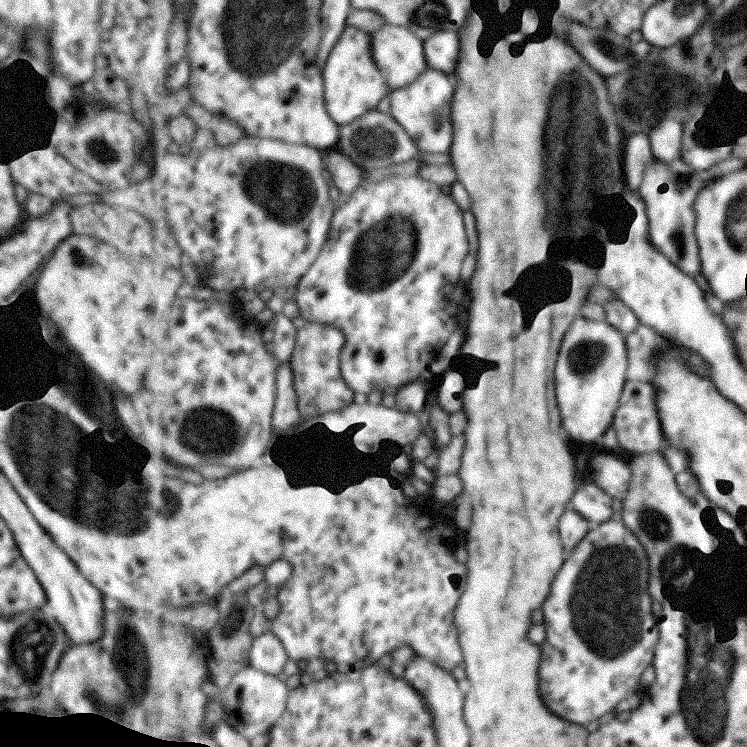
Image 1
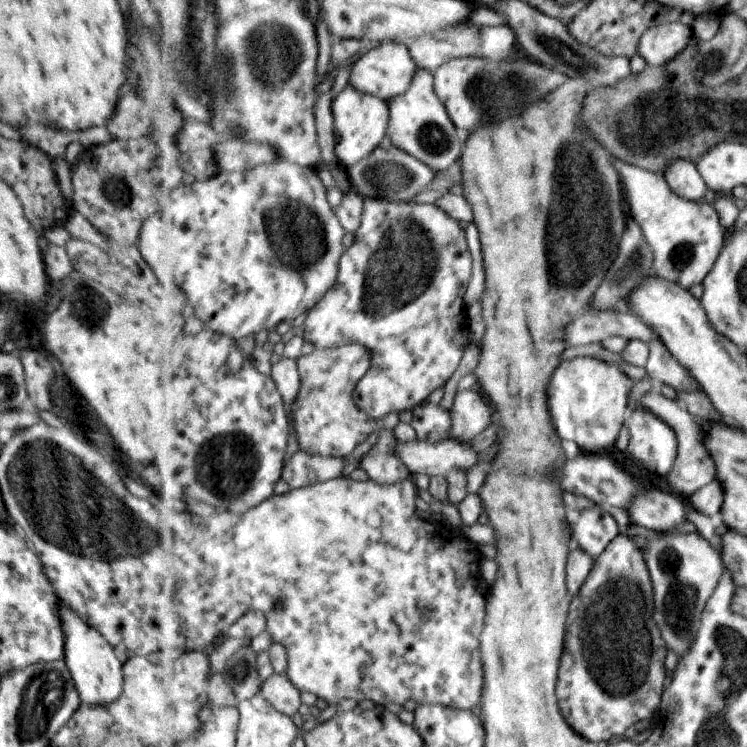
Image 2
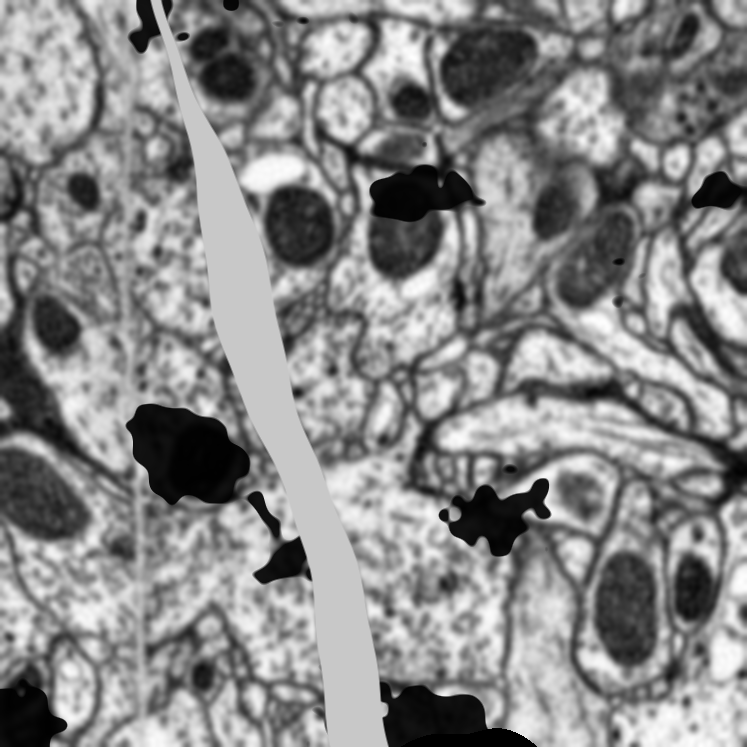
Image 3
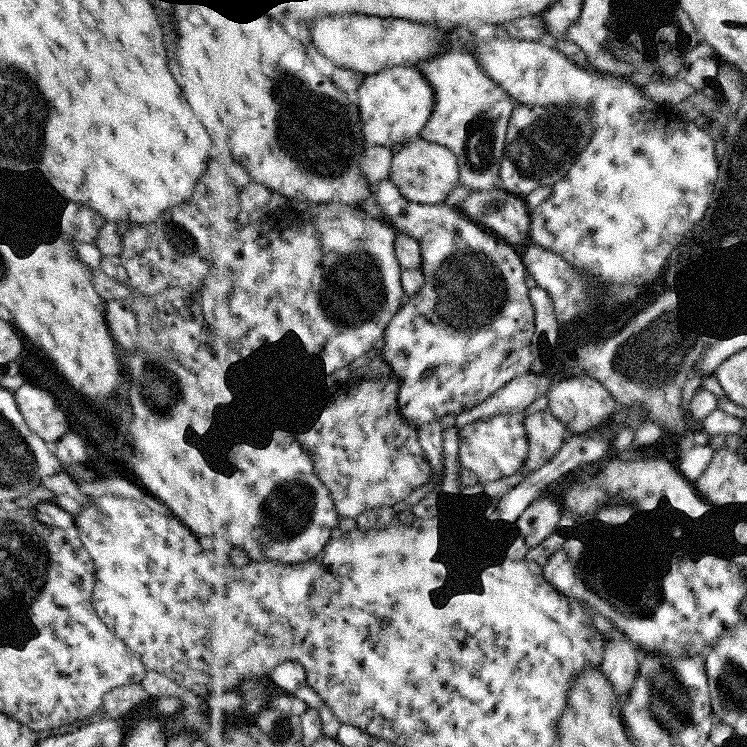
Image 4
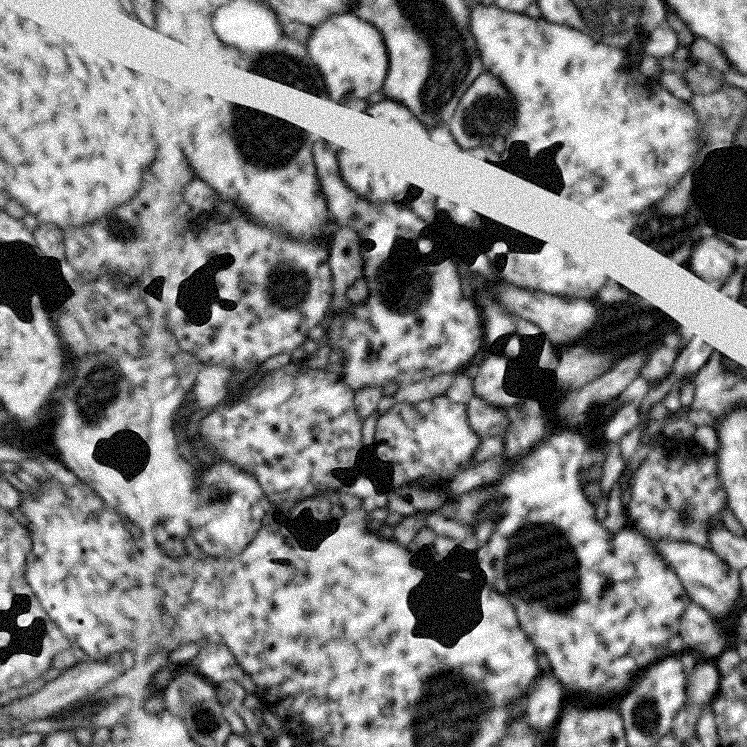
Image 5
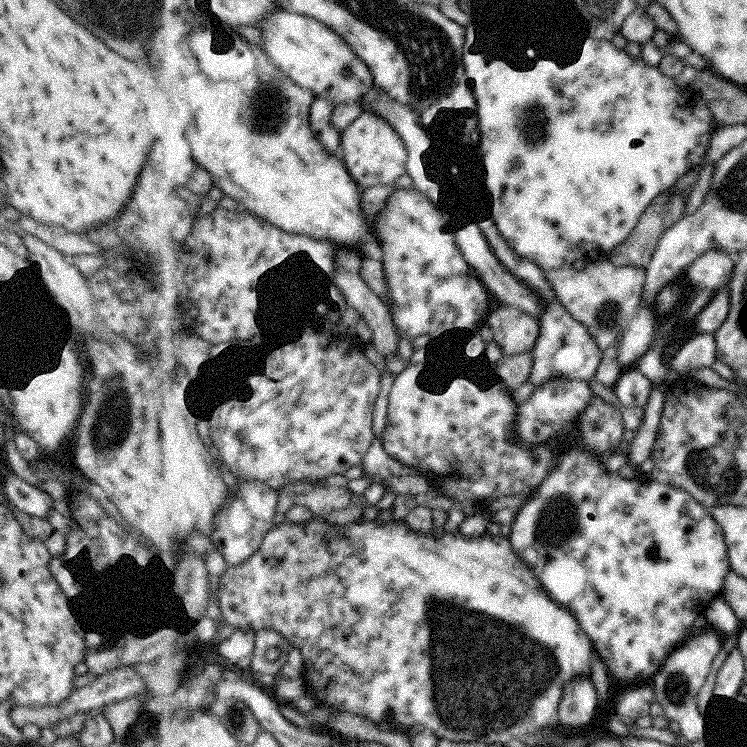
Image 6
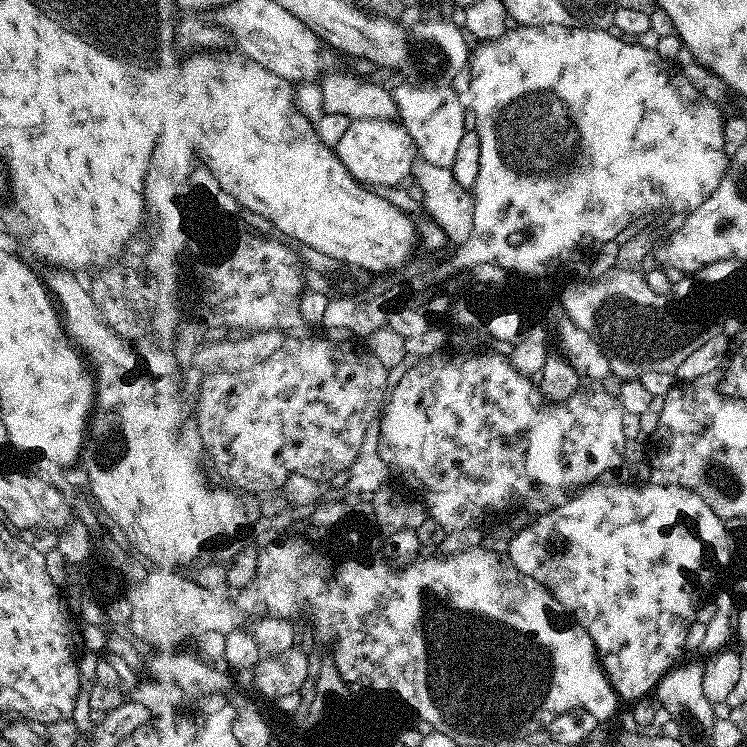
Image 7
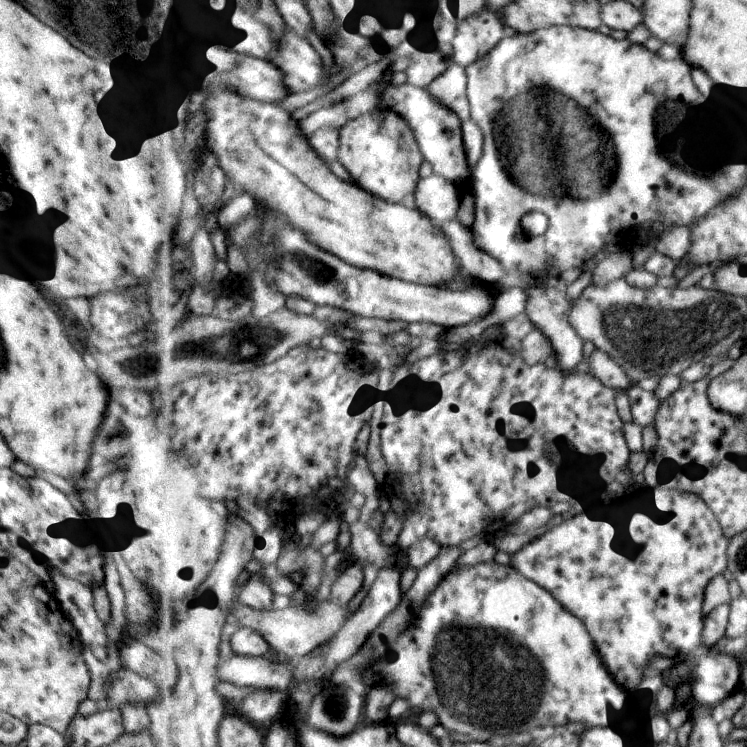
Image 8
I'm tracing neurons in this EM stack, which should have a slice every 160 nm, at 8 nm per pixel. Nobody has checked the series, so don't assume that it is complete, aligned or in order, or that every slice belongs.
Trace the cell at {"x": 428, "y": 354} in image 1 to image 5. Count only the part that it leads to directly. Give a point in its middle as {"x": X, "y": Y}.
{"x": 418, "y": 323}

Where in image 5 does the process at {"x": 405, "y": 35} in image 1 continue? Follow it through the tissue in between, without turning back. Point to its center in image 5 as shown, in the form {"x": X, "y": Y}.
{"x": 354, "y": 58}

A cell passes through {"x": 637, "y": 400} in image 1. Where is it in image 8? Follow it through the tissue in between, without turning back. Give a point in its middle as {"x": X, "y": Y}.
{"x": 701, "y": 450}

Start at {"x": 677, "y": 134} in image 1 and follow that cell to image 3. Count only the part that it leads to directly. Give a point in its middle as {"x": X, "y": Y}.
{"x": 678, "y": 160}

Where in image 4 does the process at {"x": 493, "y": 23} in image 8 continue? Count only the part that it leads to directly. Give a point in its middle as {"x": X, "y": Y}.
{"x": 564, "y": 13}

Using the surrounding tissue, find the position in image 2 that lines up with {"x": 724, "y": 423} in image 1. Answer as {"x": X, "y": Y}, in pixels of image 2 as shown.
{"x": 733, "y": 449}

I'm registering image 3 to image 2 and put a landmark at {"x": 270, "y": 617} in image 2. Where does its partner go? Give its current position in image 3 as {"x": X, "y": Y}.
{"x": 238, "y": 607}

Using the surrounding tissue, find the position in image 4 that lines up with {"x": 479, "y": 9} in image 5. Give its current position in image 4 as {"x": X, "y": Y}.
{"x": 513, "y": 49}

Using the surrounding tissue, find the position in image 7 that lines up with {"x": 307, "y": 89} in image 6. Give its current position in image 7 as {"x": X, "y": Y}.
{"x": 307, "y": 89}

